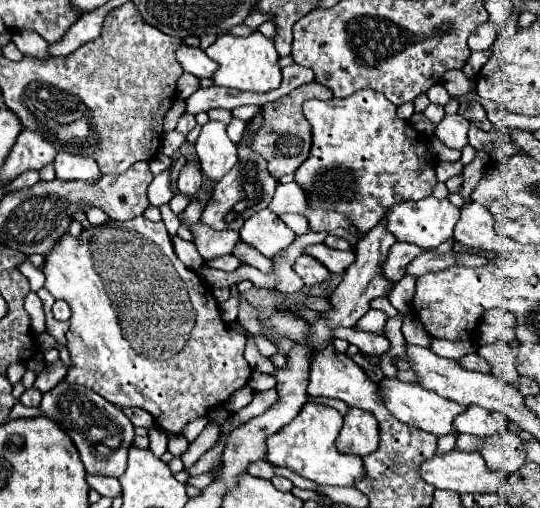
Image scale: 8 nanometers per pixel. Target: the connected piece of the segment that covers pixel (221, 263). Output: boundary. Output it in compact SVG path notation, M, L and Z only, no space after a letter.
M225 255L225 257L219 257L219 259L207 261L207 265L213 267L213 269L221 269L221 271L235 271L241 265L241 261L235 255Z

